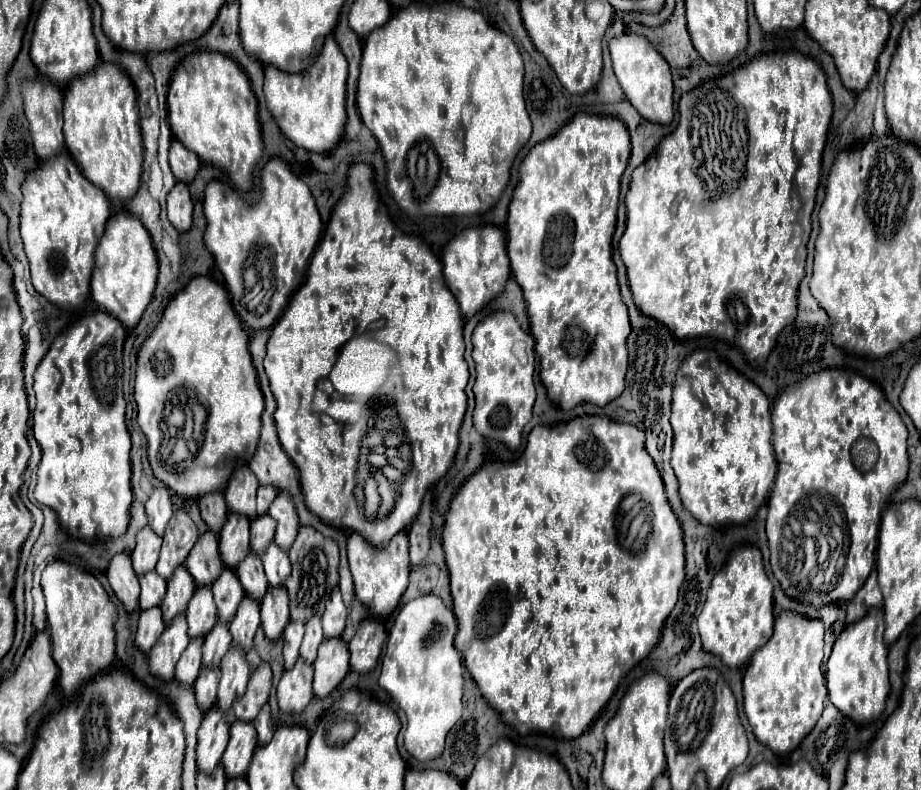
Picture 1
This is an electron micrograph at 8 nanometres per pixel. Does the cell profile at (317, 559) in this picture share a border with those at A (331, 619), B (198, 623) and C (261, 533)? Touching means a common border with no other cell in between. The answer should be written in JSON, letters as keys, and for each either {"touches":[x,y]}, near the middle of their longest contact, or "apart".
{"A":{"touches":[327,600]},"B":"apart","C":"apart"}

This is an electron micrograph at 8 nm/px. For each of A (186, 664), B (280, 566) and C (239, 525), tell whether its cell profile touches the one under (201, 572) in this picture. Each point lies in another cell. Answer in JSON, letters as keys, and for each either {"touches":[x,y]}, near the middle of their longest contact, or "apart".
{"A":"apart","B":"apart","C":{"touches":[219,550]}}

